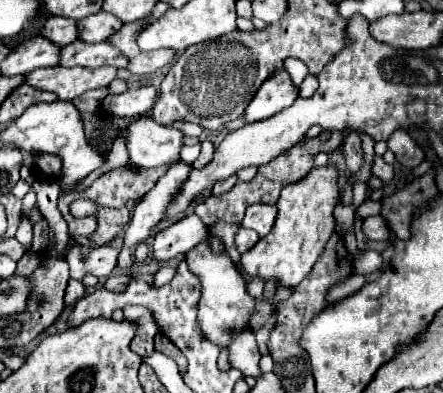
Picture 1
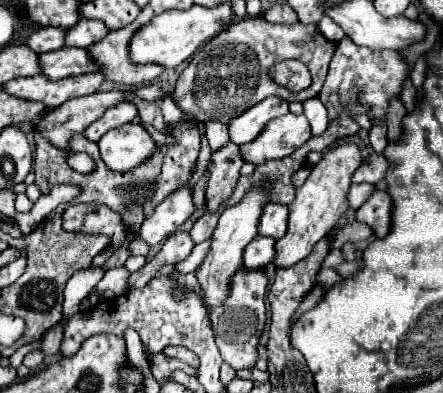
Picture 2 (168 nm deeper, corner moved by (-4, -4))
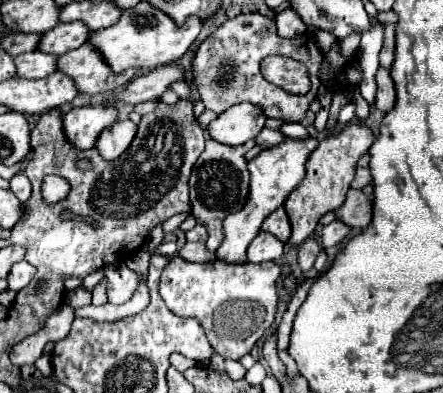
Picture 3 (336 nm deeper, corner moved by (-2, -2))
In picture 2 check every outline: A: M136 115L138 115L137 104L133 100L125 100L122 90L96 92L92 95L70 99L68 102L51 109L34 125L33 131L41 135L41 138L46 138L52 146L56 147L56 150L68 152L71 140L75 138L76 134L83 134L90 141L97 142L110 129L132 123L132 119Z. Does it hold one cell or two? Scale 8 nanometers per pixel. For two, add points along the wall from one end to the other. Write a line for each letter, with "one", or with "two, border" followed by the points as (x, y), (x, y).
A: two, border (124, 100), (122, 99), (110, 105), (83, 131), (83, 134)

